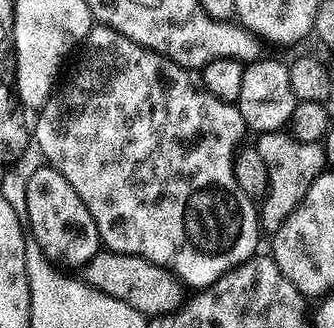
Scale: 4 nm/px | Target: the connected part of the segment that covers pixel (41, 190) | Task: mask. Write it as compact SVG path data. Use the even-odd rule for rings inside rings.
M47 163L34 171L27 182L27 211L30 236L36 239L41 252L55 265L79 269L100 252L98 228L91 213L71 183L63 178L58 169L51 168Z

